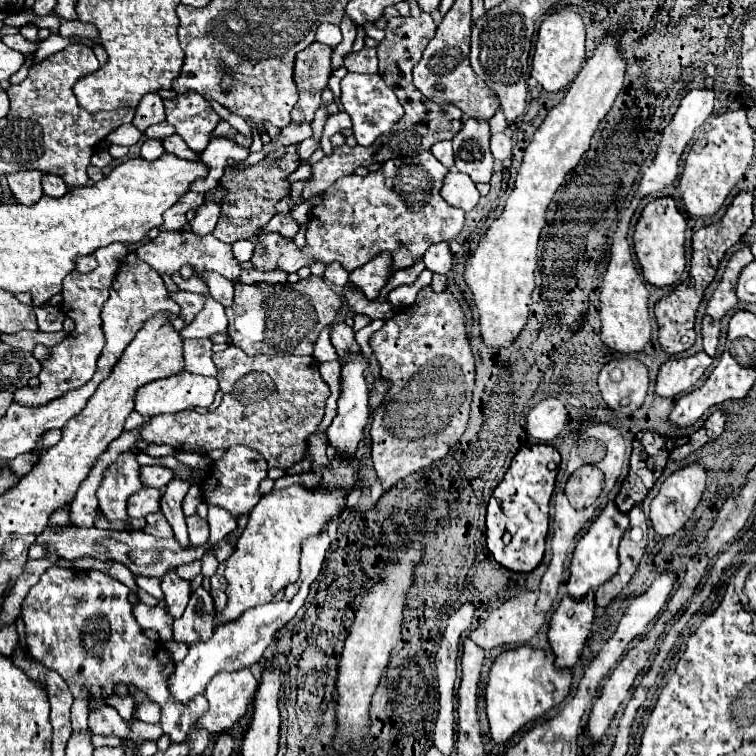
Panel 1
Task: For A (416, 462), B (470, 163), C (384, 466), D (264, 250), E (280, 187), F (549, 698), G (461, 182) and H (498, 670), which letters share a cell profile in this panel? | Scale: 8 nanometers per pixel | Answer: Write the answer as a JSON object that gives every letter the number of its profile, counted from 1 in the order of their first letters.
{"A":1,"B":2,"C":1,"D":3,"E":4,"F":5,"G":6,"H":5}

